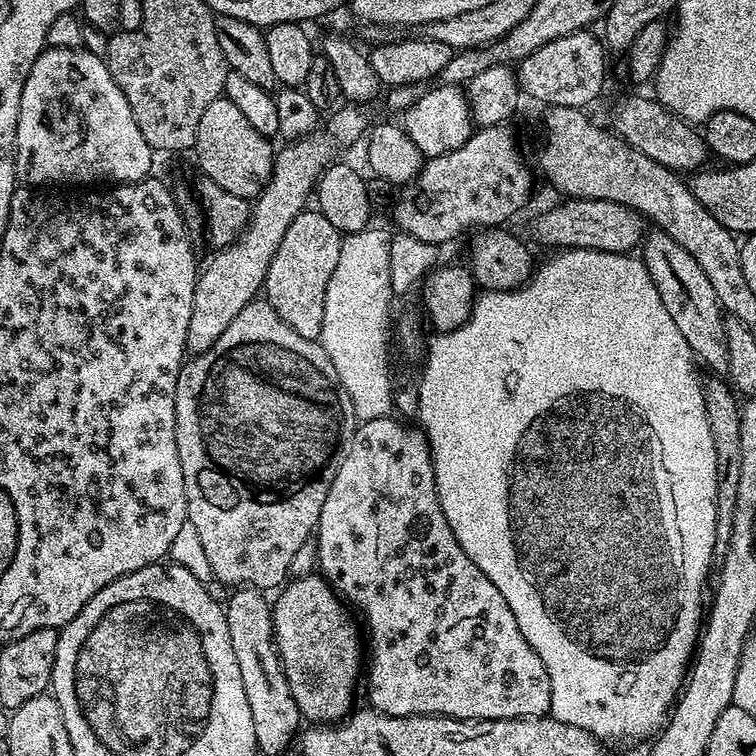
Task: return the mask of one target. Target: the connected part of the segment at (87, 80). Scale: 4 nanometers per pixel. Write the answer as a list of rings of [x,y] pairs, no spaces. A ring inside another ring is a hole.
[[[45,47],[40,57],[30,66],[30,74],[26,78],[26,86],[22,86],[22,102],[18,114],[18,126],[16,127],[16,179],[28,186],[52,186],[48,184],[88,184],[84,186],[96,186],[99,180],[109,180],[109,185],[134,184],[137,180],[143,180],[149,175],[152,168],[154,153],[152,147],[142,138],[142,130],[138,130],[138,122],[134,122],[134,114],[130,110],[130,102],[122,94],[122,90],[114,82],[107,63],[100,60],[94,53],[83,48],[49,48]]]

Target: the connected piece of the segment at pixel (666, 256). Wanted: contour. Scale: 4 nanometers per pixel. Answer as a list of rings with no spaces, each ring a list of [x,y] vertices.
[[[652,230],[642,241],[642,259],[654,286],[658,286],[658,298],[662,306],[666,306],[682,338],[686,338],[686,346],[690,346],[693,357],[701,365],[706,364],[712,371],[709,373],[727,373],[728,339],[724,333],[726,313],[720,307],[718,294],[714,294],[714,286],[710,286],[710,278],[706,278],[702,266],[694,262],[694,254],[690,254],[690,250],[682,250],[682,246],[678,246],[670,234]]]

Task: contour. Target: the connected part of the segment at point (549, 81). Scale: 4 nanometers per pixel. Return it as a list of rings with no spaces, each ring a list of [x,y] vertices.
[[[585,30],[554,38],[554,42],[546,42],[546,46],[534,50],[534,54],[519,61],[515,69],[519,91],[527,99],[529,96],[543,106],[587,109],[587,104],[594,103],[604,88],[606,48],[601,37],[594,33],[595,31]]]

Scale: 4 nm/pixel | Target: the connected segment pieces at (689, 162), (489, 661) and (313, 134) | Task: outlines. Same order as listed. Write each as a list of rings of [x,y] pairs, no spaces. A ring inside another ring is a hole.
[[[630,96],[620,101],[612,112],[610,126],[624,143],[678,174],[699,171],[705,165],[705,158],[708,158],[708,147],[703,135],[650,96]]]
[[[385,414],[371,417],[357,427],[344,457],[340,459],[340,469],[330,486],[330,494],[326,494],[326,502],[322,502],[322,514],[314,531],[319,575],[349,605],[357,604],[360,607],[367,639],[368,636],[372,639],[372,648],[370,644],[366,652],[366,684],[368,680],[368,700],[372,703],[369,705],[387,716],[449,716],[455,720],[509,720],[519,716],[549,715],[552,710],[550,674],[546,674],[542,658],[534,654],[530,642],[522,638],[522,630],[518,630],[518,622],[514,622],[514,614],[510,611],[510,606],[506,606],[506,598],[498,594],[498,586],[494,586],[494,582],[490,582],[490,578],[486,578],[486,574],[482,574],[482,570],[470,562],[466,550],[458,546],[458,538],[454,538],[454,530],[450,530],[450,522],[446,522],[446,514],[442,514],[434,478],[432,450],[428,447],[428,437],[425,436],[423,427],[411,428],[408,425],[411,423],[400,418],[391,420],[390,416]]]
[[[352,102],[345,103],[325,119],[328,121],[325,122],[324,129],[322,129],[322,124],[319,130],[309,132],[307,136],[301,136],[299,140],[285,143],[283,145],[285,148],[281,152],[279,149],[275,153],[272,162],[272,176],[268,179],[268,185],[260,191],[260,195],[251,205],[248,224],[244,227],[243,232],[236,237],[233,244],[228,244],[225,248],[219,249],[215,253],[216,257],[205,268],[203,265],[202,271],[196,277],[194,302],[190,306],[190,326],[188,327],[187,351],[189,353],[199,354],[210,350],[210,346],[214,346],[214,342],[218,342],[218,338],[222,338],[226,326],[230,326],[230,322],[234,322],[238,313],[248,303],[261,295],[266,270],[270,270],[270,262],[278,250],[278,245],[282,243],[282,238],[286,235],[286,229],[290,227],[290,222],[294,222],[298,213],[305,211],[307,204],[304,203],[307,200],[309,203],[316,184],[320,181],[320,176],[326,171],[328,165],[337,159],[336,151],[339,148],[350,147],[360,135],[361,139],[369,131],[368,116],[360,108],[363,107]]]

